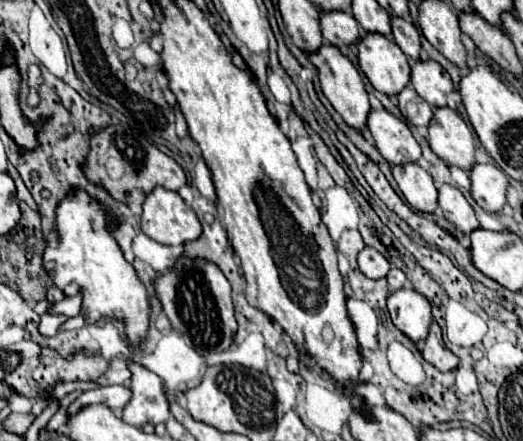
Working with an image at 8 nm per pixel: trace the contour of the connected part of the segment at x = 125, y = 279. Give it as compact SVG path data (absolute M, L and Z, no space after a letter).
M84 191L64 199L56 209L58 243L56 247L46 247L44 267L66 295L82 291L80 314L86 317L86 323L96 323L100 317L124 319L126 335L130 343L136 343L148 329L148 295L144 285L138 281L134 267L122 257L120 247L108 233L106 217L106 211Z

